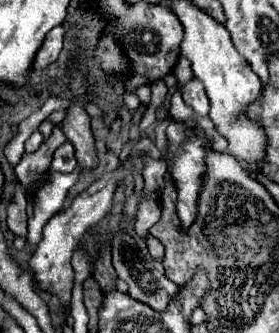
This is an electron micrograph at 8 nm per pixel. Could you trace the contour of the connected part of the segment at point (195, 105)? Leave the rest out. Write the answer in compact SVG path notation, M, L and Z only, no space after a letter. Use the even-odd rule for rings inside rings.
M193 79L189 81L183 89L183 101L201 117L207 117L209 115L209 99L207 99L207 93L205 93L205 87L201 85L201 81Z

